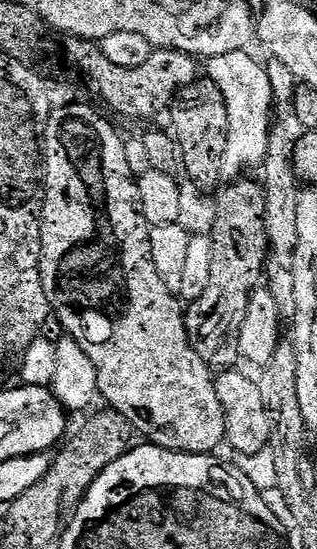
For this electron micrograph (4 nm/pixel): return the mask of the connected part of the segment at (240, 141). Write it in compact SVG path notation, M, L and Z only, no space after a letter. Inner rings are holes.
M240 51L232 54L218 55L211 57L208 61L208 72L206 72L209 79L224 82L224 91L226 96L227 107L231 114L230 128L229 128L229 146L231 148L233 161L244 168L252 166L259 167L266 161L267 152L269 150L269 138L272 129L272 106L274 104L274 88L267 72L253 59L253 55L246 51L240 56Z

